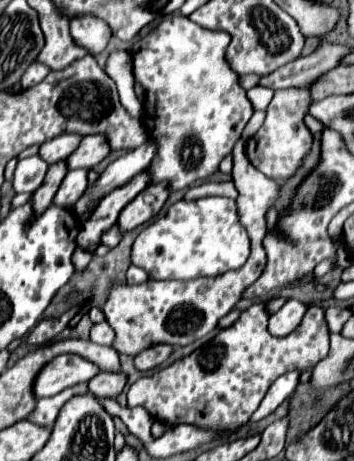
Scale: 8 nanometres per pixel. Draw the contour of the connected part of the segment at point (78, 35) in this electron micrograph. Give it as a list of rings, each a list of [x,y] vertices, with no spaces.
[[[71,17],[71,37],[91,55],[97,55],[107,47],[111,39],[111,29],[99,17]]]

